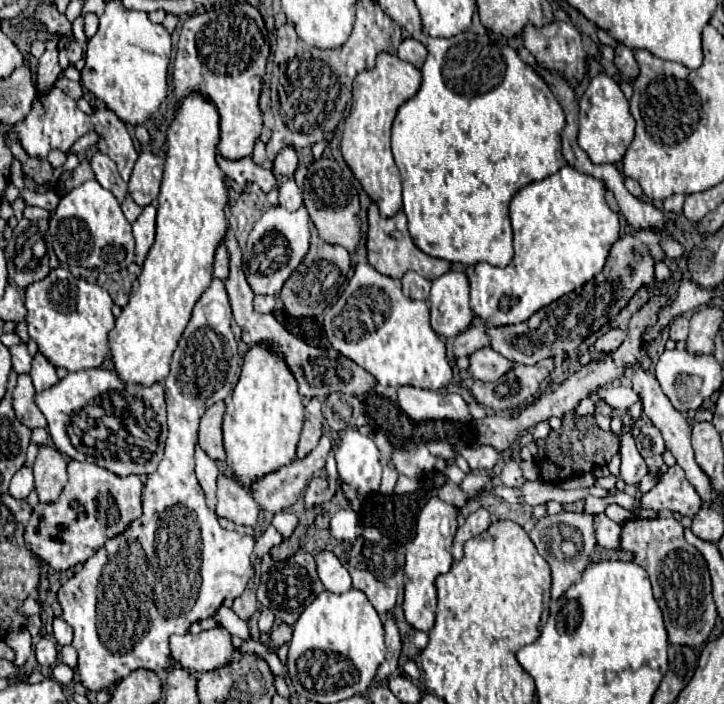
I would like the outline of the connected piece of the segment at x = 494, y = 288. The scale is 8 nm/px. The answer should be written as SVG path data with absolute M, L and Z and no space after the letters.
M565 166L559 172L521 188L510 202L509 218L515 234L513 260L505 268L479 262L471 282L471 310L483 322L493 326L525 322L543 306L549 306L561 296L593 280L595 274L603 270L607 254L619 238L619 216L605 202L605 184L593 176L577 172L571 166Z

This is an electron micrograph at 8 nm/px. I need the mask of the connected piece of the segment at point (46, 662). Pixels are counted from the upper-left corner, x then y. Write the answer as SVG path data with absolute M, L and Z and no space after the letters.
M41 638L35 644L35 656L41 666L55 666L57 662L57 646L49 638Z

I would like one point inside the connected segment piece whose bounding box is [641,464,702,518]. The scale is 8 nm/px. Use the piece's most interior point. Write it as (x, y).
(671, 492)

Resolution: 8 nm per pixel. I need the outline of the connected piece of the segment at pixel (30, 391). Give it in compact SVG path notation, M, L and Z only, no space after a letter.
M19 374L17 376L17 388L13 392L13 408L19 418L27 428L45 428L47 420L43 418L41 410L35 406L35 388L31 384L29 374Z

